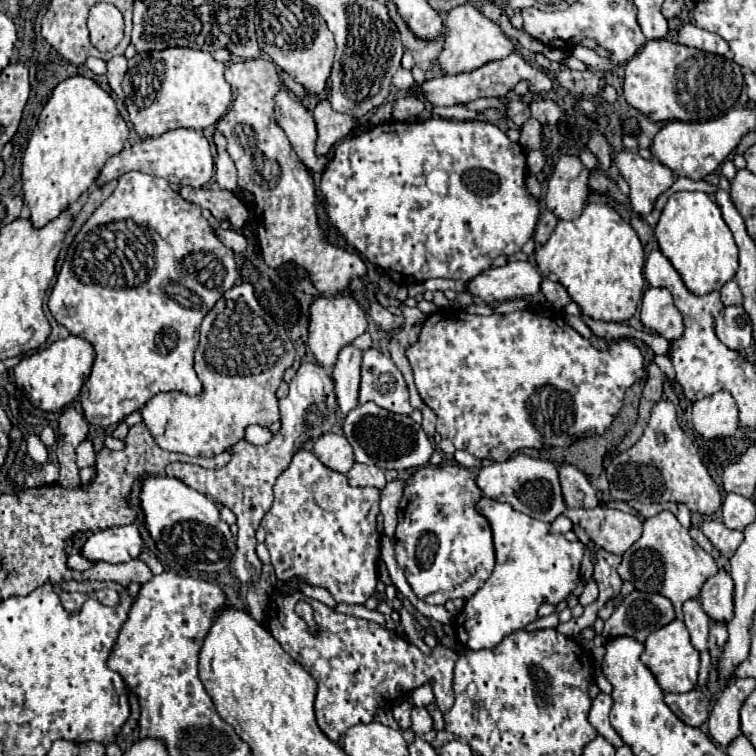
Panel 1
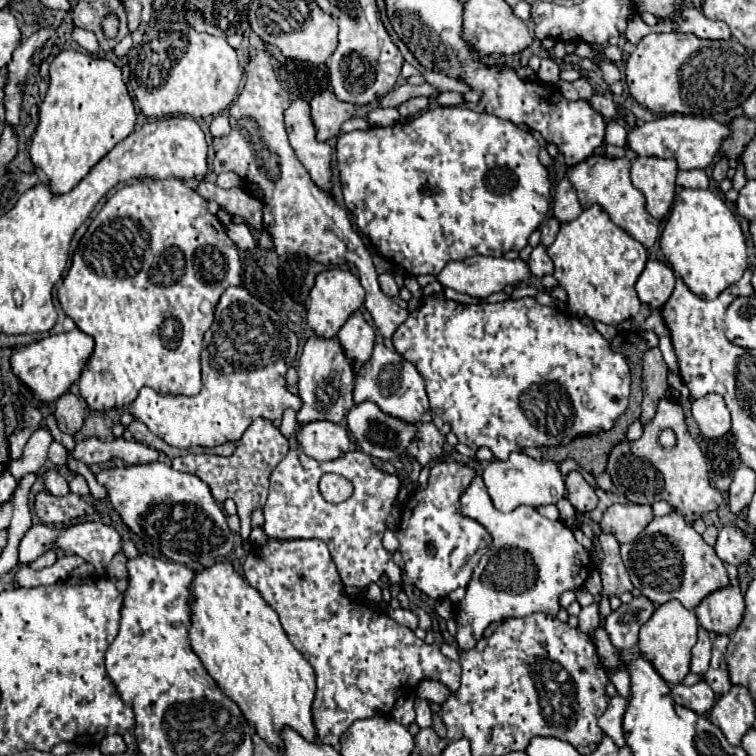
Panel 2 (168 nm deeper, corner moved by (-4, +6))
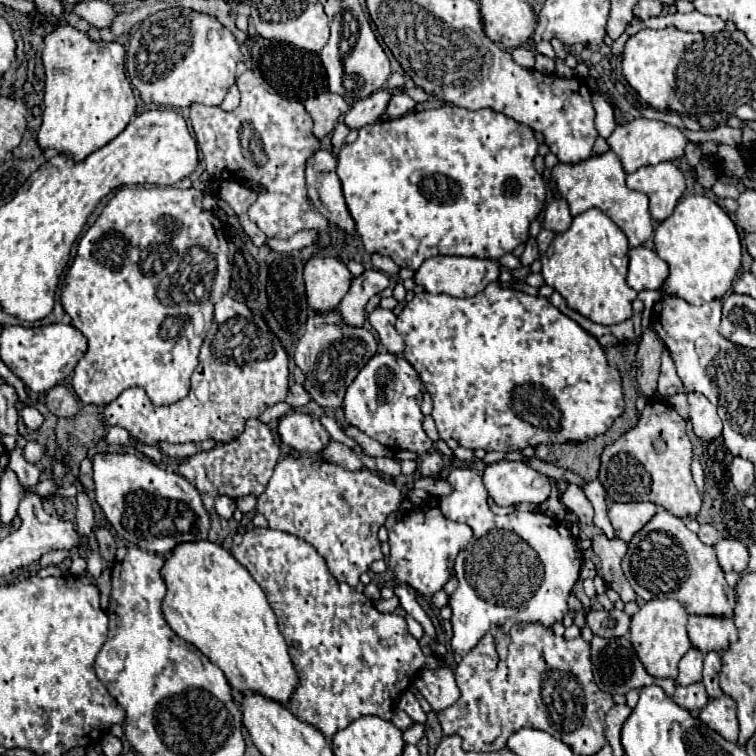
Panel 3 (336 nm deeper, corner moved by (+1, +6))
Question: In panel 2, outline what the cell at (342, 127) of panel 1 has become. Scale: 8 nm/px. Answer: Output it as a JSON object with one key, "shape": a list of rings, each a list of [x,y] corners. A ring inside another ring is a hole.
{"shape":[[[323,91],[311,99],[311,119],[317,127],[317,139],[327,141],[337,137],[341,125],[351,119],[355,107],[351,103],[341,103],[333,91]]]}

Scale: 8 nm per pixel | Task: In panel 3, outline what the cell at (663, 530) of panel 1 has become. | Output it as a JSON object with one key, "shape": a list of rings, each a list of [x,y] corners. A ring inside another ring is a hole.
{"shape":[[[662,507],[628,543],[622,569],[636,595],[644,601],[676,599],[690,615],[732,617],[734,613],[736,593],[724,581],[724,571],[718,565],[714,547],[704,545],[680,517],[670,515]]]}

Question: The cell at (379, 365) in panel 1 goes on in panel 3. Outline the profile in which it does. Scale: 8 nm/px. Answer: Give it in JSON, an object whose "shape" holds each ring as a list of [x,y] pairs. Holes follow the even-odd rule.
{"shape":[[[392,353],[374,355],[346,389],[342,403],[346,423],[358,427],[368,437],[376,439],[392,451],[416,451],[420,455],[432,451],[432,439],[422,429],[422,381],[416,369],[402,357]]]}

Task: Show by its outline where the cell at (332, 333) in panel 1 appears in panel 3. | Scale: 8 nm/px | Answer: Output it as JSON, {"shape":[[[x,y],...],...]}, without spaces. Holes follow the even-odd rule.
{"shape":[[[312,257],[304,265],[306,297],[312,311],[332,311],[348,293],[352,273],[336,257]]]}

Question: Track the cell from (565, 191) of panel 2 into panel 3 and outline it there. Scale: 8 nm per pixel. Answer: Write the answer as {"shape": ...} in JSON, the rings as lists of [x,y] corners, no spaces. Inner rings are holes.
{"shape":[[[556,199],[546,207],[544,223],[542,223],[544,229],[554,231],[554,233],[562,233],[570,227],[570,223],[572,223],[572,215],[570,215],[568,203],[564,199]]]}

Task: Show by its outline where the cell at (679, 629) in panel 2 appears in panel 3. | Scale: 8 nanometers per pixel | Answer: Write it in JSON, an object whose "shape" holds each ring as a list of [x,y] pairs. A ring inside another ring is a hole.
{"shape":[[[650,599],[646,601],[630,623],[630,643],[634,645],[642,665],[652,677],[670,677],[678,675],[678,661],[692,647],[686,633],[688,613],[674,599]]]}

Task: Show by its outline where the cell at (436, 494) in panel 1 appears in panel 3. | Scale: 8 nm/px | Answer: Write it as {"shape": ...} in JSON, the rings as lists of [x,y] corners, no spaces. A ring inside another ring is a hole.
{"shape":[[[422,507],[418,511],[406,513],[390,531],[388,531],[388,543],[390,543],[390,557],[388,567],[398,577],[400,583],[410,585],[420,595],[434,595],[444,587],[448,577],[454,573],[454,559],[458,551],[462,551],[472,537],[472,531],[468,525],[448,521],[438,507]]]}

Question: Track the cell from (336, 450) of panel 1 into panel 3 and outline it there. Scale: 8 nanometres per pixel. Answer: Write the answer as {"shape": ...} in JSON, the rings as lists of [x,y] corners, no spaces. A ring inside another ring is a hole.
{"shape":[[[292,411],[284,417],[280,417],[278,435],[284,445],[288,445],[304,455],[320,453],[330,439],[328,431],[322,427],[322,423],[318,419],[314,419],[308,413],[300,413],[300,411]]]}

